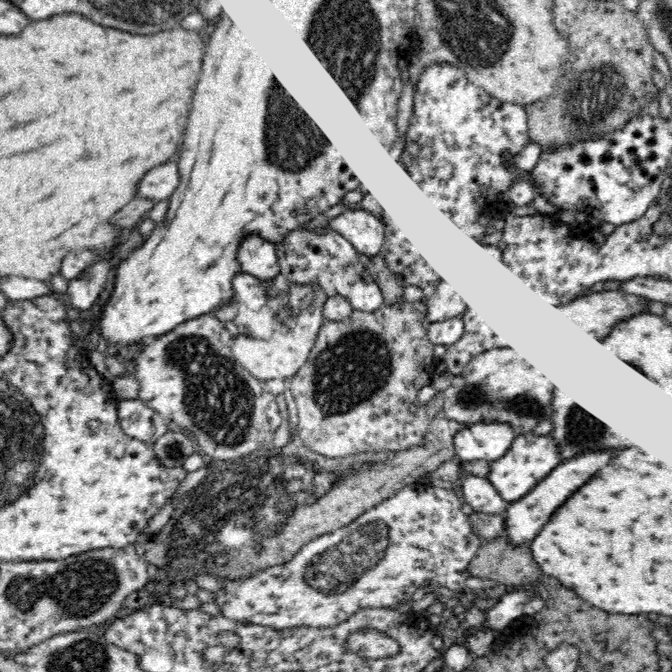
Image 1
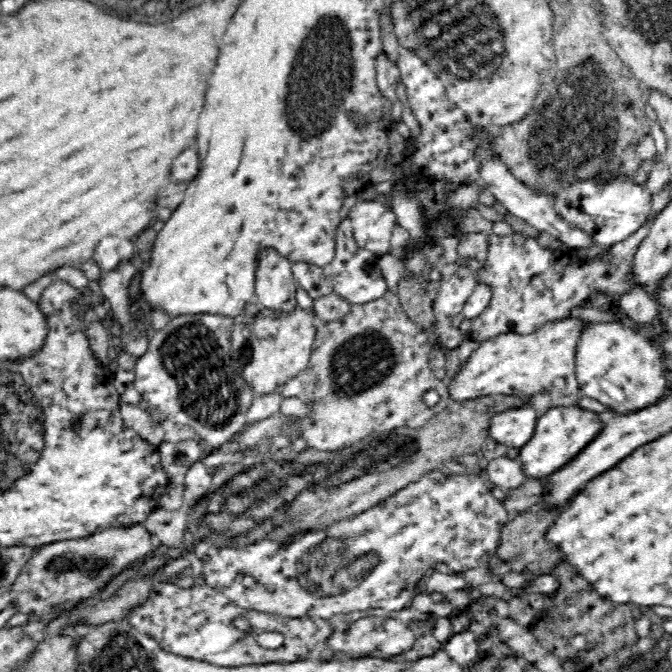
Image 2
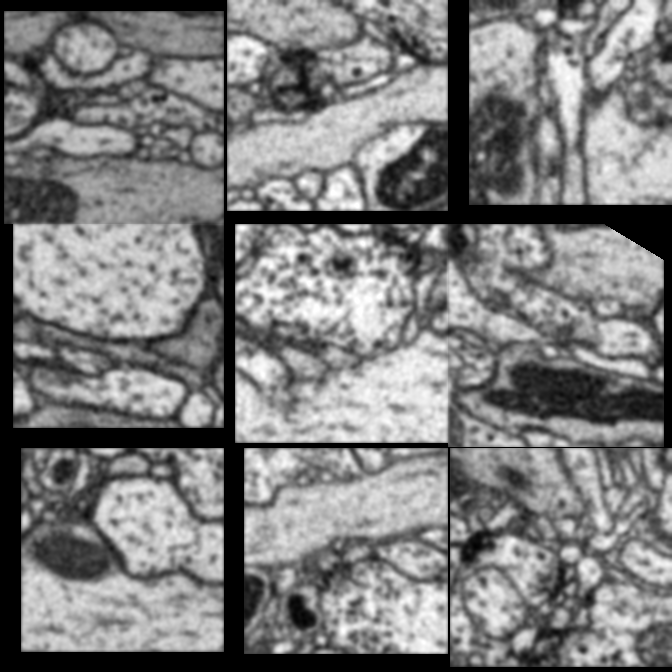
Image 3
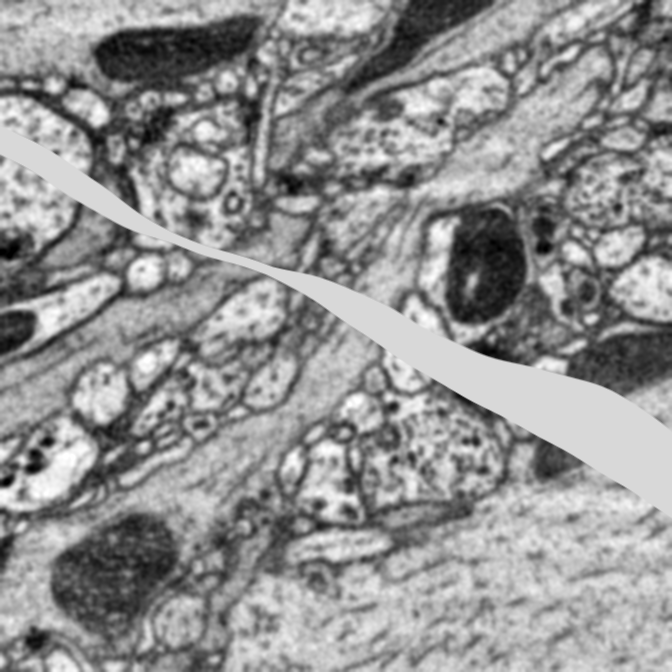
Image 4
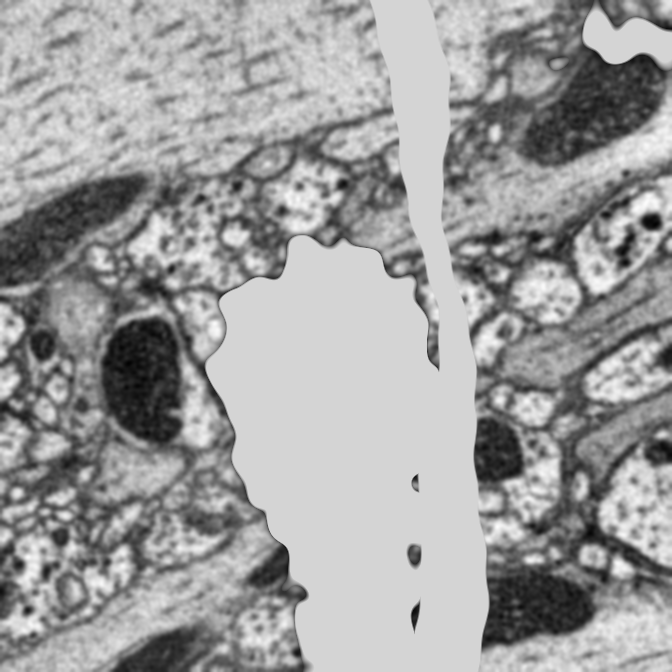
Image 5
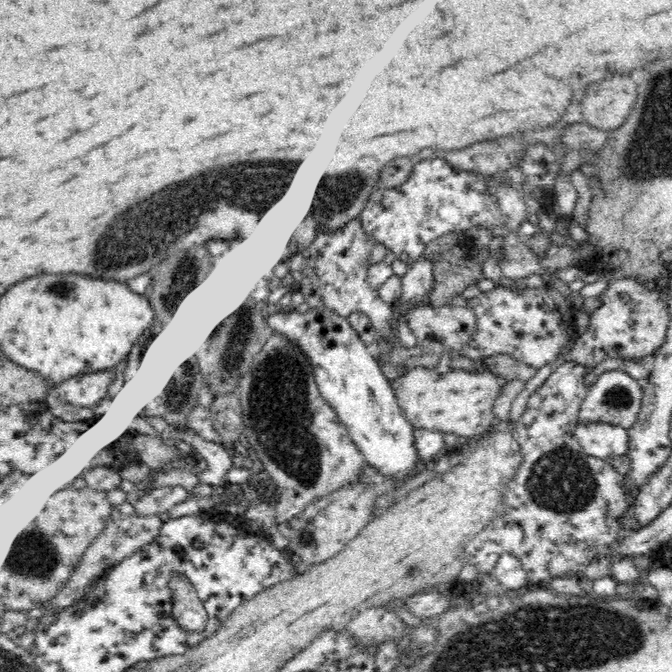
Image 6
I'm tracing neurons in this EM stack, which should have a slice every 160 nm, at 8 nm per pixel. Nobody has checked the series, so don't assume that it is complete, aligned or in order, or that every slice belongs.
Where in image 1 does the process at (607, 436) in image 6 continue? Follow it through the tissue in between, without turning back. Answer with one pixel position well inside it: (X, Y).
(482, 442)

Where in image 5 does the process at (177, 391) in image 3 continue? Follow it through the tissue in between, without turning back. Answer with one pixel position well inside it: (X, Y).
(660, 356)

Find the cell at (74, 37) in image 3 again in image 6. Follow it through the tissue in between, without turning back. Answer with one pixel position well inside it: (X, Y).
(633, 323)

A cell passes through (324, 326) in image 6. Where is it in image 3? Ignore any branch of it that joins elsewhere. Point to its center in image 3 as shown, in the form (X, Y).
(341, 201)

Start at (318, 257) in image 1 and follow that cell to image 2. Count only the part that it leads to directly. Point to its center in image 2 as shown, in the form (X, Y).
(354, 275)

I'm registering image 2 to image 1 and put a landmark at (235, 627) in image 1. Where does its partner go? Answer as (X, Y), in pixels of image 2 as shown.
(248, 614)

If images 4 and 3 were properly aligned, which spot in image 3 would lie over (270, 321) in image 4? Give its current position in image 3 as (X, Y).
(260, 76)

